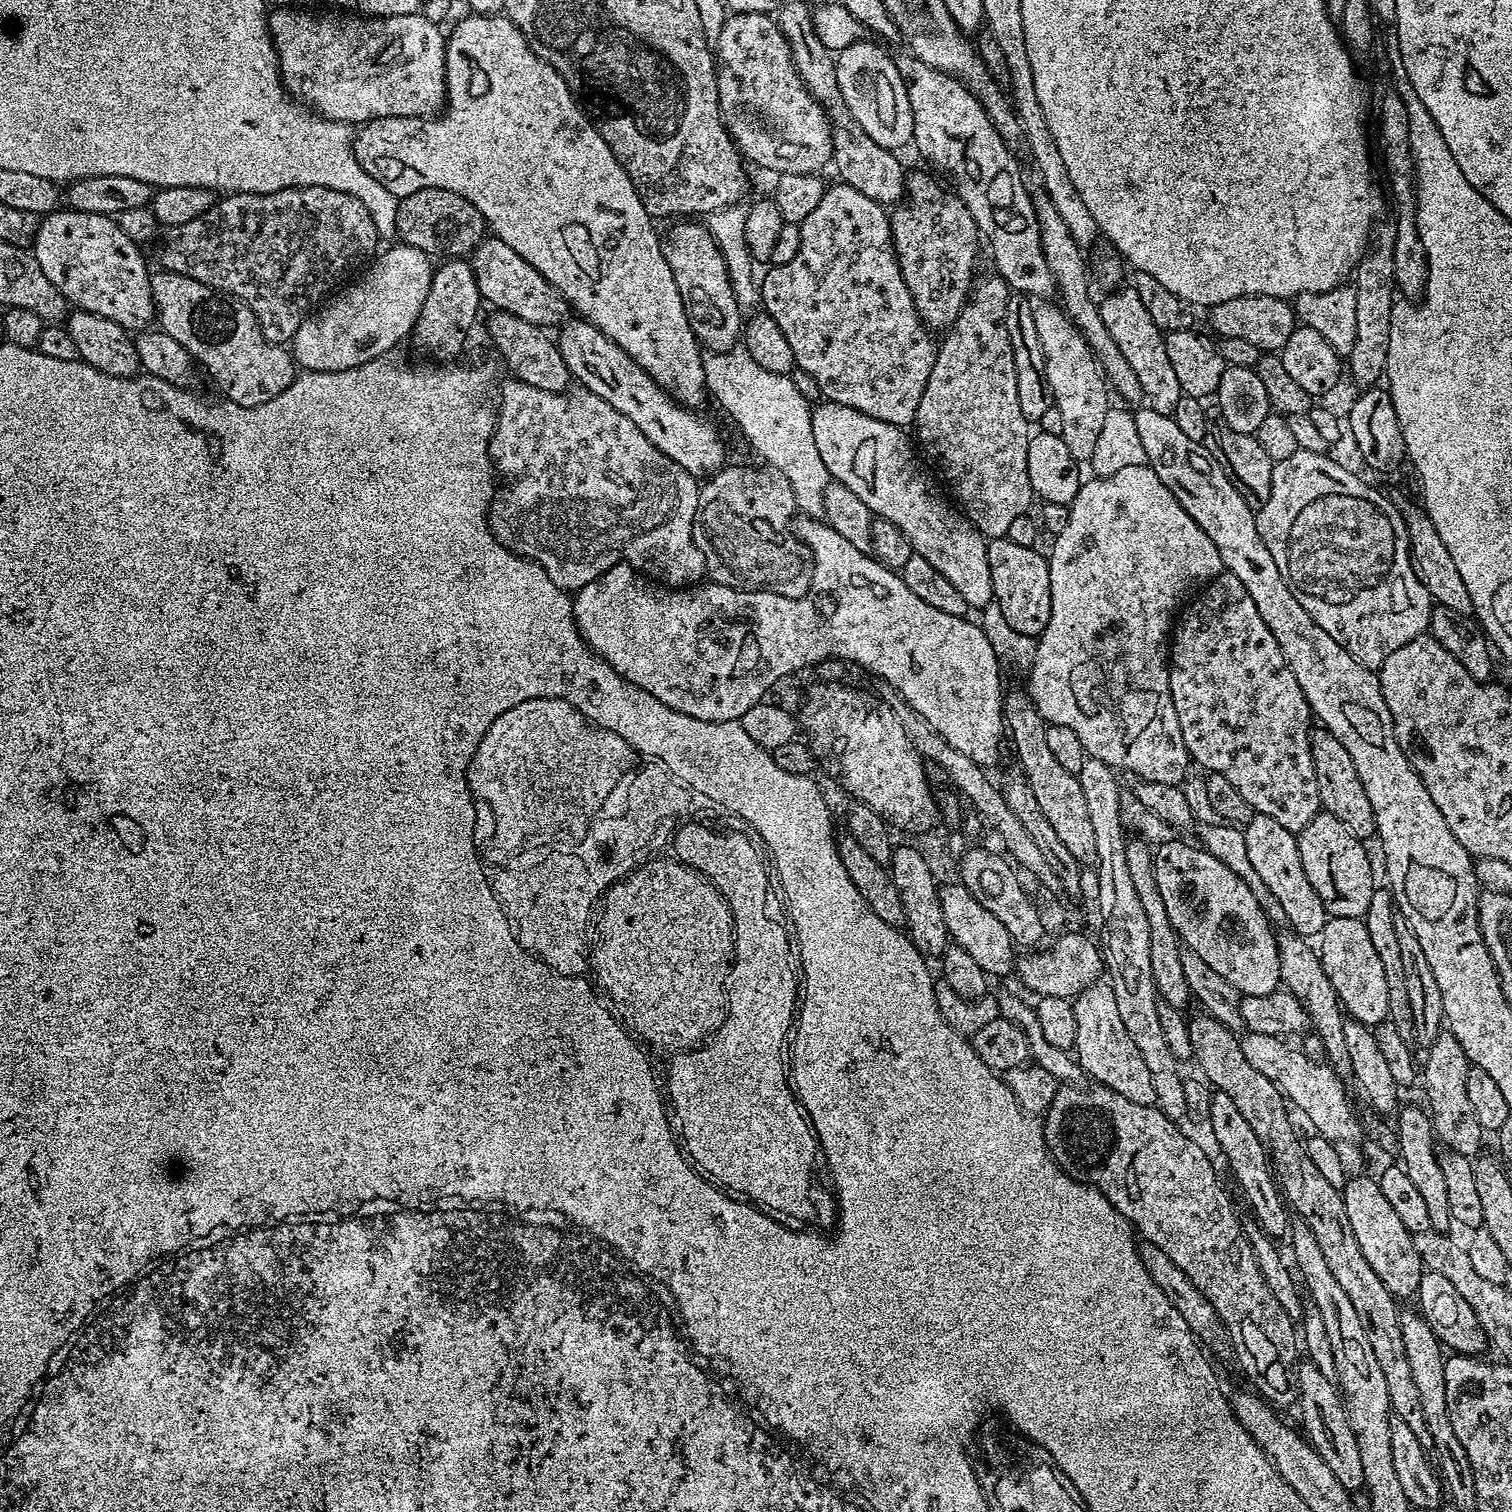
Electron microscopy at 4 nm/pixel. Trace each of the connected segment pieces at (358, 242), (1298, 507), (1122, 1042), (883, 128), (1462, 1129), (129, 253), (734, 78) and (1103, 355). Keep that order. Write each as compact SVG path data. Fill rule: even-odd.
M326 186L283 188L270 194L233 192L217 199L206 214L167 229L163 236L160 260L167 271L189 276L216 292L240 300L260 323L264 337L283 345L291 341L309 313L333 291L332 284L343 285L378 252L378 233L370 210L358 198Z
M1299 451L1290 454L1290 458L1273 463L1270 498L1266 501L1266 506L1262 506L1256 512L1258 534L1262 534L1262 542L1266 542L1266 550L1270 550L1278 570L1282 570L1282 578L1290 586L1294 598L1302 602L1302 610L1306 610L1306 614L1310 614L1310 618L1314 618L1314 622L1318 622L1318 626L1322 626L1322 630L1326 630L1326 634L1330 634L1330 638L1334 638L1334 642L1338 642L1338 646L1345 648L1362 666L1379 670L1386 662L1386 658L1394 654L1394 650L1406 646L1406 642L1414 642L1429 631L1428 623L1434 605L1426 586L1422 586L1412 562L1406 522L1403 521L1402 513L1388 496L1384 497L1378 489L1371 488L1362 477L1355 476L1350 469L1343 468L1338 461L1331 460L1330 457L1331 455L1322 452Z
M1107 982L1091 984L1072 1000L1072 1005L1074 1019L1078 1022L1074 1055L1085 1073L1104 1088L1122 1094L1122 1098L1130 1098L1130 1102L1152 1104L1156 1095L1154 1082L1150 1082L1150 1070L1146 1070L1146 1062L1142 1062L1138 1046L1134 1046L1130 1034L1126 1034L1126 1026L1118 1014L1118 998L1114 998L1111 984Z
M863 38L838 52L835 57L838 90L842 90L842 98L858 126L862 126L878 146L900 150L903 144L913 143L914 109L906 94L901 65L891 55L888 57L879 43L871 42L876 43Z
M1447 1030L1441 1031L1440 1037L1430 1045L1427 1052L1428 1057L1422 1060L1422 1084L1424 1080L1424 1092L1428 1095L1426 1108L1432 1118L1432 1131L1444 1148L1463 1156L1475 1157L1481 1151L1480 1143L1486 1139L1486 1133L1482 1126L1478 1126L1478 1117L1474 1114L1466 1090L1466 1074L1470 1067L1468 1055Z
M57 210L43 217L34 245L38 266L62 290L73 309L110 318L126 330L147 329L148 319L156 315L150 267L140 252L141 245L126 238L113 217L71 210Z
M735 13L725 19L720 35L714 40L714 55L718 61L716 66L716 81L718 82L718 102L720 103L720 117L724 119L724 126L729 135L736 141L745 161L753 160L760 168L769 168L772 174L785 172L786 174L816 174L820 167L826 165L832 158L832 121L828 119L828 113L808 93L808 88L802 82L798 70L792 61L792 51L782 34L782 30L776 25L775 19L769 13Z
M1036 190L1032 192L1032 205L1034 214L1040 223L1040 245L1046 254L1046 262L1050 266L1052 276L1056 279L1058 298L1062 303L1064 313L1072 320L1073 326L1082 334L1082 338L1090 346L1090 350L1096 356L1096 362L1100 365L1105 381L1113 393L1121 396L1123 403L1128 406L1139 405L1143 401L1142 385L1134 375L1130 362L1126 362L1122 350L1110 338L1110 330L1106 330L1106 322L1102 322L1099 303L1092 301L1092 292L1088 289L1090 284L1090 264L1086 259L1085 249L1080 248L1074 238L1070 238L1070 229L1066 222L1062 222L1057 207L1045 192Z

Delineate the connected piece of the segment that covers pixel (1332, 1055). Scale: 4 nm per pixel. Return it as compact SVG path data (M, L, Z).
M1291 930L1281 931L1276 937L1278 954L1280 955L1280 979L1283 987L1293 992L1308 1012L1312 1019L1311 1029L1320 1035L1320 1044L1324 1047L1327 1063L1335 1068L1341 1078L1351 1077L1350 1053L1346 1051L1346 1038L1342 1034L1346 1016L1340 1006L1340 1000L1336 996L1334 986L1330 986L1330 978L1326 978L1326 970L1320 965L1320 957L1317 949L1312 948L1305 937L1299 936Z

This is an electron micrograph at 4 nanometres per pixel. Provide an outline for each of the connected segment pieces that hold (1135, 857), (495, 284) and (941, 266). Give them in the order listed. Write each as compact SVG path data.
M1139 838L1128 840L1126 870L1130 870L1134 890L1138 890L1138 902L1142 902L1142 910L1146 910L1146 918L1150 921L1150 970L1154 970L1157 993L1163 1003L1181 1010L1187 1009L1187 1004L1192 1000L1192 991L1182 970L1182 941L1170 922L1170 914L1166 914L1166 902L1162 902L1162 890L1158 890L1154 874L1154 852L1145 841Z
M489 235L478 245L471 253L470 263L477 278L480 299L487 303L489 300L493 309L514 314L545 330L555 329L569 319L570 309L563 294L554 290L554 286L550 286L550 282L522 258L522 254L510 250L510 246L496 236Z
M924 172L907 173L906 199L890 212L892 245L918 314L929 329L947 330L972 291L982 237L970 210L966 210L966 202L932 176Z

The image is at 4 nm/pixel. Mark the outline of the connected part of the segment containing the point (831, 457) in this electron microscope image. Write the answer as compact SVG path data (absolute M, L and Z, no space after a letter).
M820 402L820 405L817 403L813 407L812 425L814 442L818 445L818 455L822 457L822 462L826 462L826 470L835 483L844 484L850 490L854 490L854 494L858 494L858 498L866 502L873 517L894 522L894 526L898 526L898 530L906 534L913 553L926 558L926 562L930 562L934 570L942 570L942 574L946 574L946 578L950 578L952 585L958 589L958 594L966 598L969 609L982 610L987 604L993 603L988 540L968 521L967 516L961 514L947 499L944 501L936 493L931 478L924 473L924 468L920 465L921 457L910 436L908 441L908 436L904 433L907 431L903 427L890 422L878 422L878 418L870 418L850 406L831 402Z

